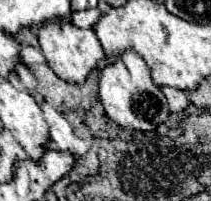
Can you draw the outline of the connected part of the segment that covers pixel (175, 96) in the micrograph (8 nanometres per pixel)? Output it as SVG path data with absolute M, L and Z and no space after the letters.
M163 87L161 89L163 93L165 93L165 97L167 97L167 103L169 103L169 109L173 111L173 113L181 113L187 105L189 105L189 101L187 101L187 95L183 93L183 91L179 91L179 89L173 89L173 87Z

